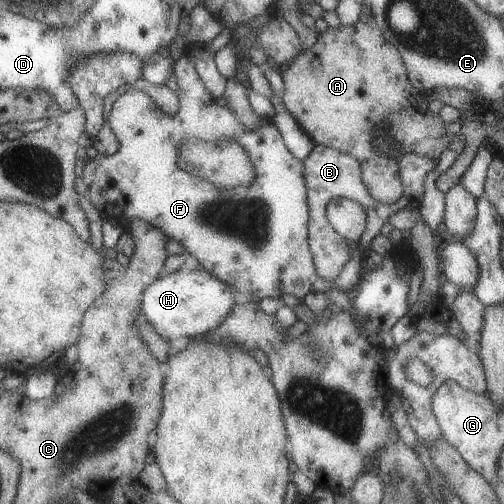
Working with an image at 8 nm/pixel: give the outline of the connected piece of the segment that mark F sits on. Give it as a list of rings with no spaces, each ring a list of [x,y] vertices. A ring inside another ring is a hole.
[[[186,52],[177,57],[174,61],[174,76],[177,84],[176,95],[178,96],[178,104],[179,110],[177,110],[177,114],[175,116],[165,116],[153,104],[153,100],[149,98],[148,94],[140,90],[128,90],[123,94],[119,95],[119,98],[113,102],[112,107],[109,111],[109,116],[107,121],[113,134],[116,136],[117,142],[119,146],[117,146],[117,150],[112,154],[97,154],[95,158],[86,158],[84,160],[84,164],[82,167],[82,182],[84,186],[87,188],[87,200],[91,203],[93,208],[97,208],[97,212],[99,214],[105,214],[105,204],[107,204],[107,208],[109,208],[109,204],[111,204],[111,214],[115,212],[121,212],[121,216],[125,216],[125,218],[131,217],[137,218],[139,221],[144,221],[148,223],[153,228],[157,228],[163,232],[163,236],[166,239],[171,239],[177,242],[177,244],[181,244],[183,246],[183,250],[187,254],[191,254],[198,264],[201,264],[202,268],[207,270],[209,274],[212,274],[214,277],[219,278],[219,280],[223,281],[231,288],[235,288],[237,292],[240,292],[247,298],[248,302],[259,303],[262,298],[277,298],[279,299],[282,294],[291,294],[291,296],[295,296],[295,298],[303,298],[305,294],[308,292],[327,292],[329,288],[339,288],[339,290],[343,290],[343,292],[349,292],[354,288],[357,288],[357,284],[361,282],[361,278],[363,278],[363,273],[366,271],[364,267],[364,255],[359,254],[357,252],[357,248],[355,248],[355,244],[357,244],[357,240],[359,240],[359,236],[363,232],[367,231],[366,228],[366,216],[365,210],[360,204],[357,204],[353,200],[349,200],[349,198],[331,198],[329,202],[327,202],[325,206],[325,217],[326,221],[329,222],[331,228],[337,232],[346,242],[351,244],[351,248],[353,248],[353,252],[351,252],[351,258],[347,260],[345,266],[341,268],[341,272],[335,277],[335,280],[327,280],[321,278],[315,270],[315,266],[313,264],[313,258],[311,256],[311,252],[308,246],[308,232],[307,232],[307,222],[309,220],[309,208],[307,208],[307,199],[305,198],[305,192],[307,188],[305,188],[305,181],[303,180],[303,161],[297,160],[295,156],[287,150],[285,144],[283,144],[283,139],[281,138],[281,134],[279,134],[279,130],[275,126],[275,123],[270,120],[261,120],[259,121],[259,126],[254,129],[246,129],[243,128],[243,124],[239,124],[239,120],[227,105],[218,106],[215,104],[215,98],[209,95],[208,90],[203,86],[201,80],[199,80],[197,71],[195,70],[195,66],[193,66],[193,60],[186,55]],[[186,138],[195,138],[195,140],[199,140],[199,142],[213,142],[215,139],[227,138],[227,140],[234,140],[243,148],[245,152],[247,152],[247,156],[249,156],[249,162],[253,164],[253,172],[255,172],[255,178],[251,180],[251,184],[243,185],[239,184],[239,186],[235,186],[235,188],[217,188],[215,184],[211,184],[209,180],[205,180],[203,178],[199,178],[199,176],[193,176],[193,174],[189,174],[185,172],[185,170],[181,170],[179,166],[177,166],[177,156],[179,156],[179,146],[181,146],[181,142]]]

